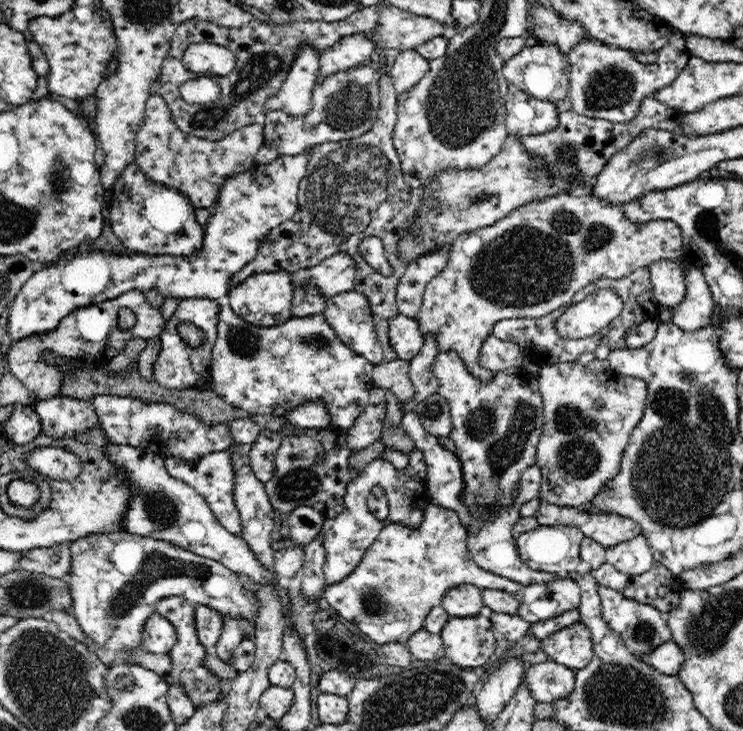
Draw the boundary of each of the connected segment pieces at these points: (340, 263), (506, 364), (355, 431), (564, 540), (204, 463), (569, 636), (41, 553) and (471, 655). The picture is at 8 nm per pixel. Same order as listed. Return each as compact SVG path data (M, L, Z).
M346 253L330 256L327 260L291 273L292 285L314 287L327 299L341 292L350 292L357 285L358 274L354 259Z
M490 333L483 340L482 348L478 355L478 364L490 372L500 372L510 367L522 367L522 349L512 341L504 341Z
M386 402L379 405L369 404L364 408L364 412L361 412L355 423L347 429L346 444L352 452L362 450L379 440L385 412Z
M540 526L523 532L515 537L520 558L532 570L543 573L556 573L560 576L571 576L583 567L580 558L580 544L585 536L577 526Z
M228 450L210 452L210 454L202 456L196 462L184 462L175 456L164 456L163 463L172 478L186 482L186 484L196 489L196 492L204 497L204 500L207 501L208 506L216 515L218 522L230 534L241 536L242 519L233 499L235 474L234 467L232 467L232 457L230 457Z
M581 623L572 624L542 639L541 650L547 660L564 665L570 671L586 668L594 657L590 630Z
M69 543L26 550L18 559L17 564L17 567L34 574L45 574L52 578L67 578L71 567Z
M476 617L450 618L442 630L445 660L458 666L473 670L486 665L496 648L490 618Z

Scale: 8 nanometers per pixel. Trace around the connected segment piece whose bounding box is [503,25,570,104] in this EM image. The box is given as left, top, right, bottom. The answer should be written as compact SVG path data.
M531 25L524 36L526 38L524 48L506 60L503 66L503 75L509 84L517 86L522 92L536 97L538 100L548 100L552 104L558 104L560 100L566 98L568 84L570 84L568 61L566 55L555 44L548 44L537 41Z

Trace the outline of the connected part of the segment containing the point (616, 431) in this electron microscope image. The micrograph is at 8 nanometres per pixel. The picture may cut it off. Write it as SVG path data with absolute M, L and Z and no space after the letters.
M575 361L544 365L535 377L535 387L543 398L543 428L537 444L536 462L542 473L538 497L550 504L584 507L596 498L596 492L600 492L604 484L618 474L632 431L643 416L648 384L641 378L620 375L614 370L607 374L594 373Z

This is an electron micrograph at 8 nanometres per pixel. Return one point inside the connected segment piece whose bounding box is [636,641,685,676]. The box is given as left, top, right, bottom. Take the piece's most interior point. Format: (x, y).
(668, 659)

